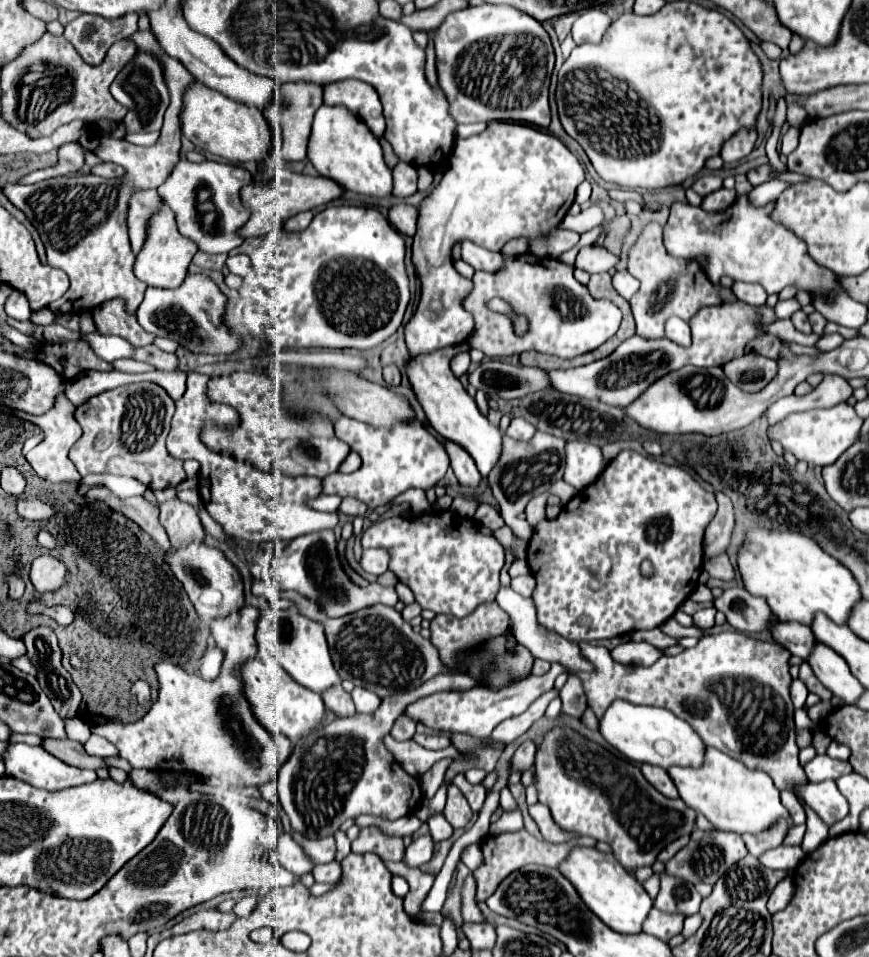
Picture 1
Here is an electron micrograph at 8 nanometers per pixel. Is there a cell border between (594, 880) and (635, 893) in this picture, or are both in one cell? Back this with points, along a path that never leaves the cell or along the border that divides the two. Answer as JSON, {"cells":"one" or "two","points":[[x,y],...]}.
{"cells":"one","points":[[614,887]]}

